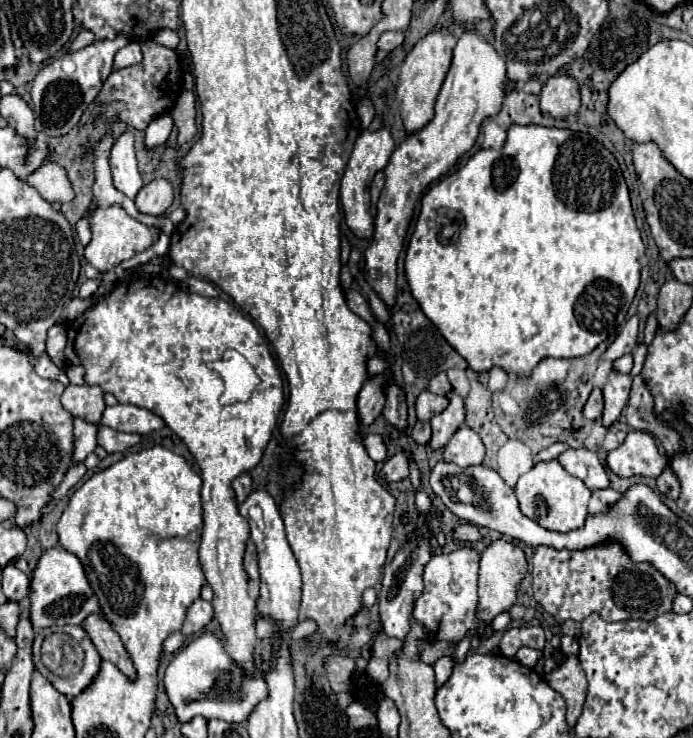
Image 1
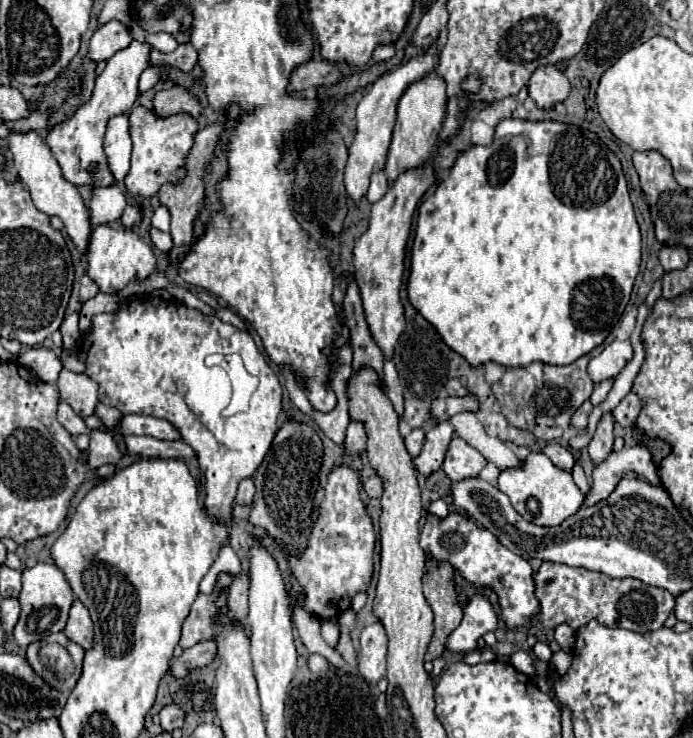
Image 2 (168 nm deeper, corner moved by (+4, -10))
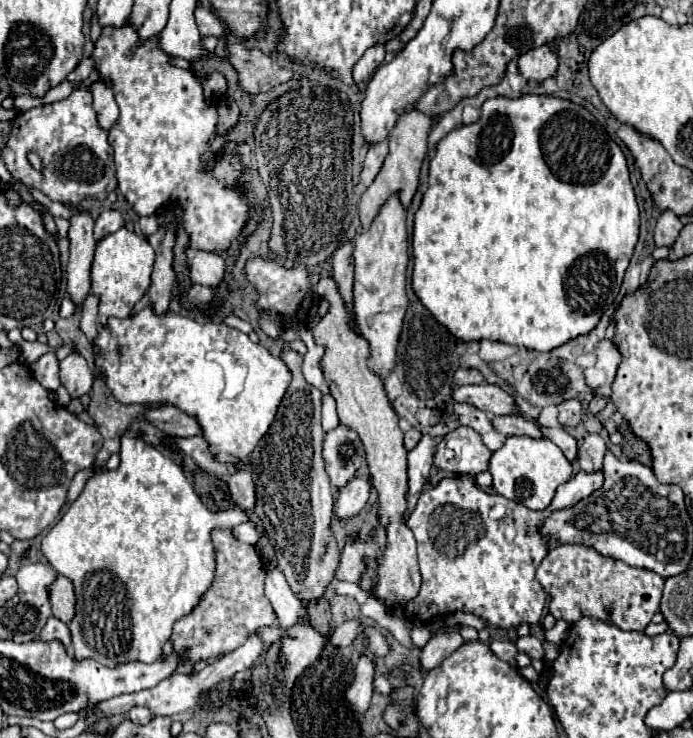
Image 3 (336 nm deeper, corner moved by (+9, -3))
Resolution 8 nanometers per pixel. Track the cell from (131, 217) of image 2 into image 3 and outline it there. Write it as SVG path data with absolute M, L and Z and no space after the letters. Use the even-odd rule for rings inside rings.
M115 209L103 211L95 221L95 241L101 241L105 235L115 233L121 227L123 227L123 217L119 211L115 211Z

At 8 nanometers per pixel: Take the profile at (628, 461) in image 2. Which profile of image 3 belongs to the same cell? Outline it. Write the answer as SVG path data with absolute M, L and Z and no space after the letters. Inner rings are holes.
M579 471L573 479L557 487L551 505L541 511L531 511L499 493L491 495L481 491L475 483L475 475L445 477L437 487L423 491L417 507L405 519L405 525L413 531L417 541L423 577L419 593L407 601L409 619L429 625L443 619L439 615L471 611L501 629L519 627L523 623L539 625L547 593L535 579L535 569L549 553L549 539L541 535L541 527L551 513L577 505L601 485L601 471L595 475ZM495 505L503 505L505 515L513 519L517 529L515 541L507 541L501 531L501 519L491 517Z

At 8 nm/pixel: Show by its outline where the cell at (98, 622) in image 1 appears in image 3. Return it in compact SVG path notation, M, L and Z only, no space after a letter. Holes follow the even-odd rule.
M57 575L57 579L49 585L49 601L53 615L65 623L69 623L75 615L75 593L71 587L71 581L63 575Z

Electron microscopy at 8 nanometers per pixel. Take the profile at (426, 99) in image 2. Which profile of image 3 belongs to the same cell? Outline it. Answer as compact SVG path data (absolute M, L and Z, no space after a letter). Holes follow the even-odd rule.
M407 111L401 115L399 123L393 127L393 131L389 135L389 155L387 155L379 175L367 187L367 191L363 193L361 203L359 203L359 215L361 215L361 229L363 231L369 229L369 225L373 223L379 209L387 203L389 197L397 195L405 209L411 205L411 199L413 199L413 195L417 191L417 183L419 183L419 169L421 169L423 157L427 153L427 133L431 129L431 123L433 121L429 115L423 115L419 111Z

